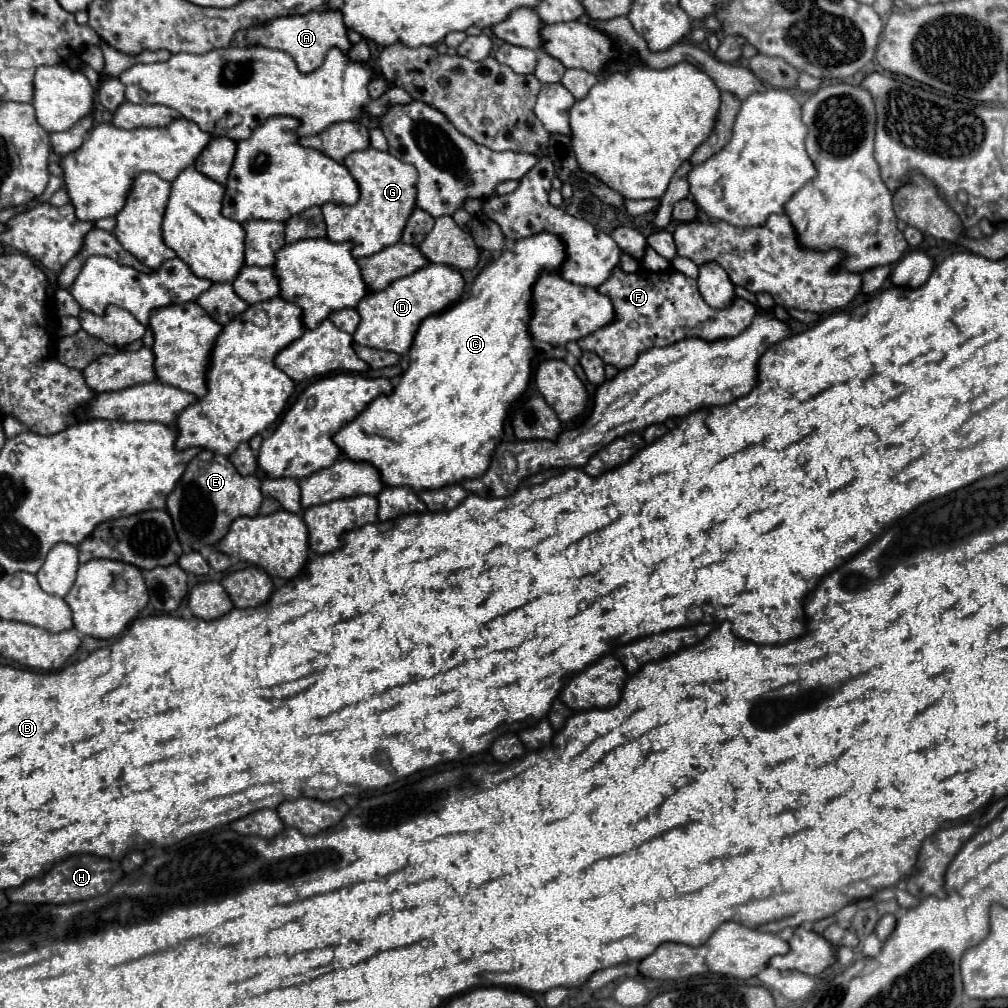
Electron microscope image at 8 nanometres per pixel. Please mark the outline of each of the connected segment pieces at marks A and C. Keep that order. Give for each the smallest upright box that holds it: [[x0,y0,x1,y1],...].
[[231,10,351,74],[335,232,565,490]]

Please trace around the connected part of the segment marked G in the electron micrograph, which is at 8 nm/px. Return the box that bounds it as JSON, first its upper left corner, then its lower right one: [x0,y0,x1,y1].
[321,148,417,258]

